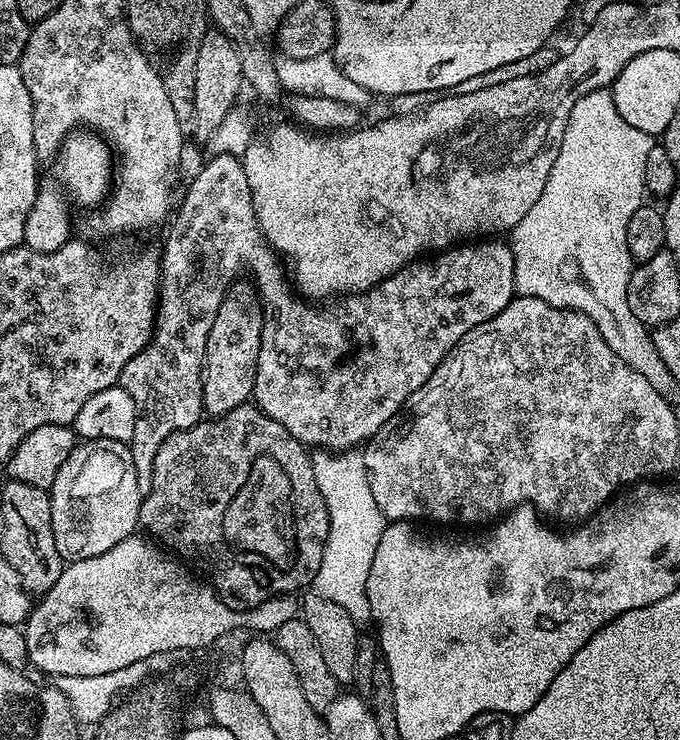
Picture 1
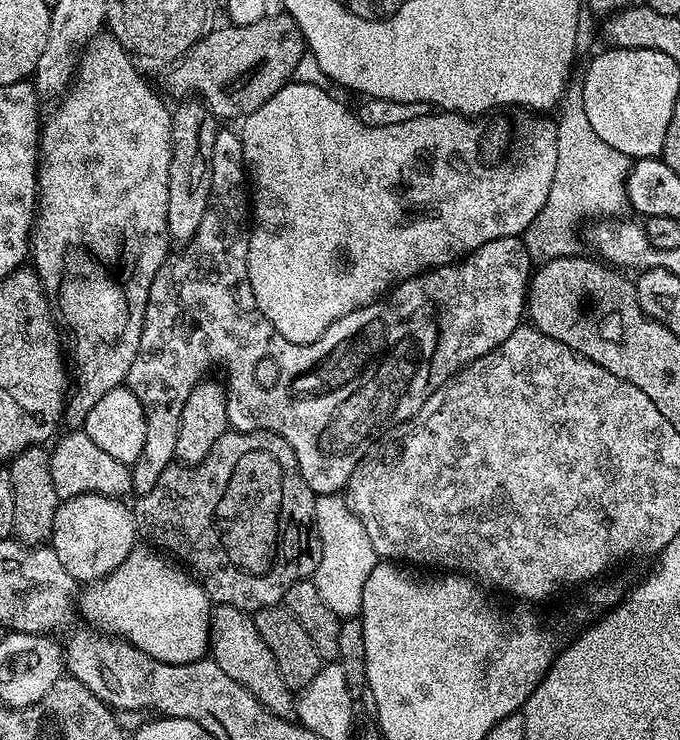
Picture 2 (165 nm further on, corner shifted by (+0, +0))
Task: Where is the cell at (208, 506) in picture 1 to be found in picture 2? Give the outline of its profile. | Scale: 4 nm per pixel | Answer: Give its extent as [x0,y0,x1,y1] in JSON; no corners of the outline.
[131,430,322,614]

